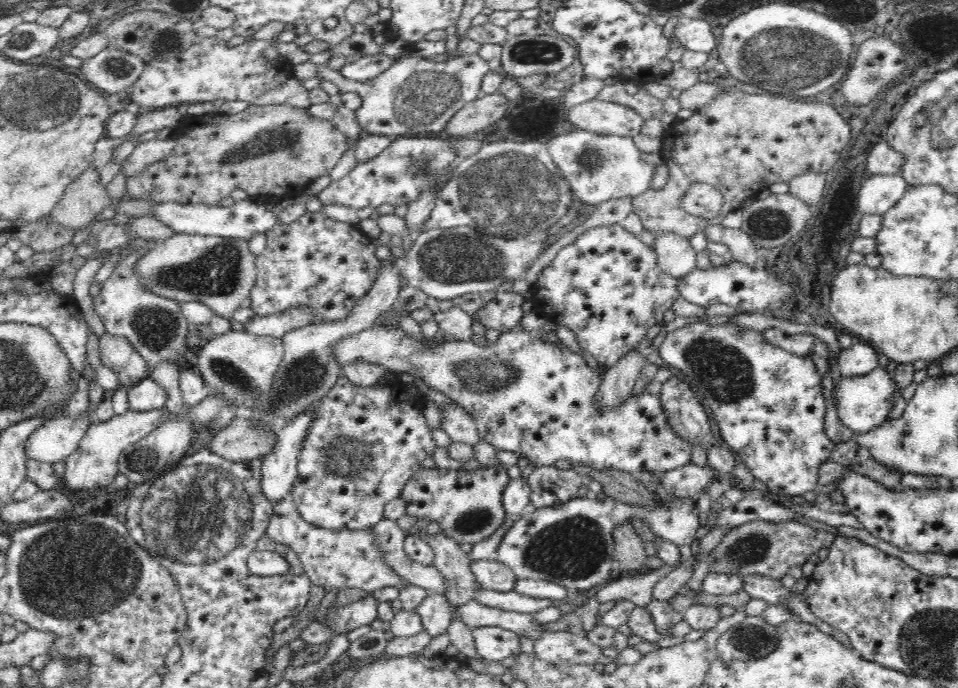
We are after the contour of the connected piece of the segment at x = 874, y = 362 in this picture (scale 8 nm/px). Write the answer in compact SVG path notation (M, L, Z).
M857 339L837 357L838 370L845 378L870 374L872 370L880 367L877 354L872 344Z

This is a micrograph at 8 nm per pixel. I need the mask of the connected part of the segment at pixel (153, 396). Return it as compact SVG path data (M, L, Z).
M151 377L128 388L128 404L130 411L149 411L162 409L168 400L168 393Z

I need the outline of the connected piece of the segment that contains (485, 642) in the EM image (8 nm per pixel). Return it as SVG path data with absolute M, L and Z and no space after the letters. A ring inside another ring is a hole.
M480 626L471 629L475 649L481 658L501 662L520 653L520 637L499 626Z

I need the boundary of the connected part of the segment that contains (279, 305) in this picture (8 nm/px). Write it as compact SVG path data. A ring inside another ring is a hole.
M306 211L291 224L278 223L265 233L267 248L255 258L257 280L251 291L251 307L256 315L284 314L292 306L308 306L315 314L312 322L327 323L348 317L360 298L377 280L383 261L376 257L376 248L372 238L362 233L358 225L338 222L322 211Z

